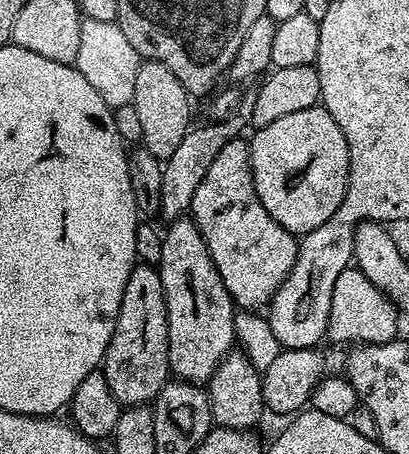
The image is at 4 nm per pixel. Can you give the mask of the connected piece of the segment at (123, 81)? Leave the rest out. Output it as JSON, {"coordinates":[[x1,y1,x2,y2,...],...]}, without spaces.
{"coordinates":[[84,18,81,24,81,44,77,47,76,70,97,88,101,100,109,107,130,106,134,100,134,88,141,59,137,48,129,44,125,32,121,32,118,21,89,20]]}

